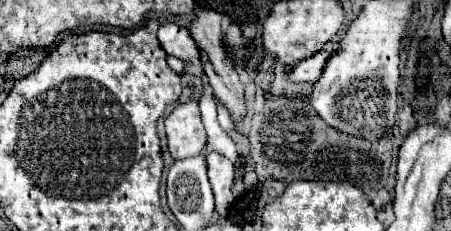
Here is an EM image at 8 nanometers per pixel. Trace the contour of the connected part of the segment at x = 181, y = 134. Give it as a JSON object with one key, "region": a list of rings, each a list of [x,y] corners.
{"region":[[[190,100],[185,105],[175,105],[175,109],[165,119],[165,131],[173,159],[199,155],[207,145],[207,133],[201,123],[198,101]]]}

